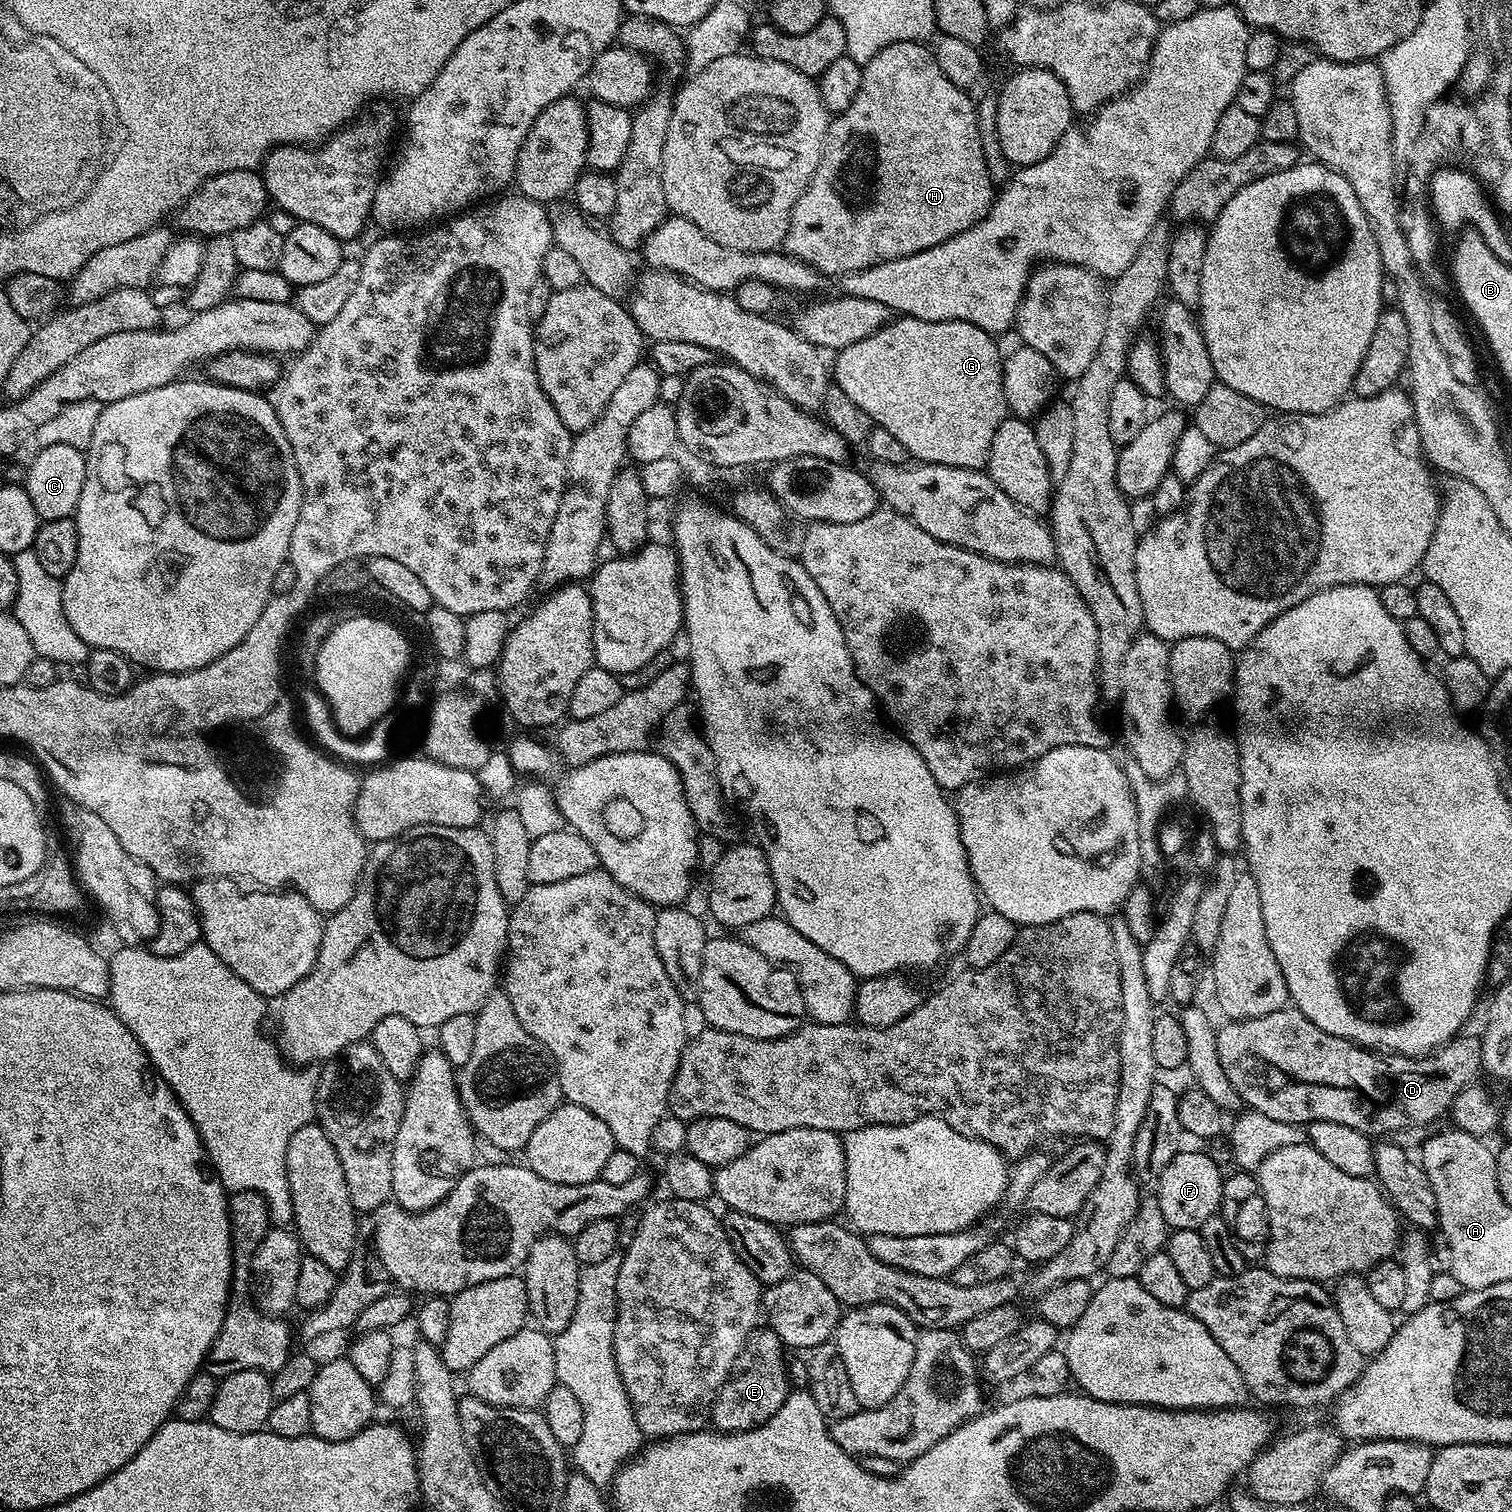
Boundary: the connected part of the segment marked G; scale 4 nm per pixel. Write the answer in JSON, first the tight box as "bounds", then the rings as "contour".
{"bounds":[830,316,1009,469],"contour":[[[900,316],[884,325],[870,338],[862,338],[862,342],[854,342],[850,346],[839,349],[835,353],[836,365],[833,363],[830,368],[834,377],[835,387],[840,388],[854,406],[858,406],[870,417],[873,425],[878,428],[890,430],[902,446],[906,446],[909,457],[913,461],[926,464],[941,464],[942,466],[954,466],[955,468],[983,469],[991,458],[990,446],[994,442],[994,434],[998,434],[998,426],[1009,415],[1007,404],[1003,398],[1003,363],[1002,352],[996,349],[993,333],[982,330],[970,322],[961,320],[943,320],[942,322],[930,322],[929,320],[916,320],[912,316]]]}

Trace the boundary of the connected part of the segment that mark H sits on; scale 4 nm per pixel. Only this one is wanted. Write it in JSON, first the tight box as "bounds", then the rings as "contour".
{"bounds":[782,40,994,278],"contour":[[[918,40],[894,42],[878,50],[878,54],[874,54],[874,58],[870,58],[867,64],[863,65],[863,70],[858,98],[850,102],[847,110],[831,117],[828,133],[824,136],[824,153],[820,156],[818,170],[792,208],[789,234],[782,245],[783,251],[788,255],[795,260],[806,262],[824,278],[839,278],[851,272],[866,270],[870,266],[878,266],[882,262],[890,262],[894,258],[906,258],[910,254],[930,250],[962,234],[962,230],[970,230],[970,226],[974,226],[988,213],[994,199],[992,176],[988,173],[988,160],[984,157],[984,144],[980,141],[982,125],[976,117],[977,101],[972,101],[968,97],[971,95],[965,89],[954,86],[954,82],[950,82],[950,78],[946,78],[946,74],[938,70],[936,53],[927,43]]]}

